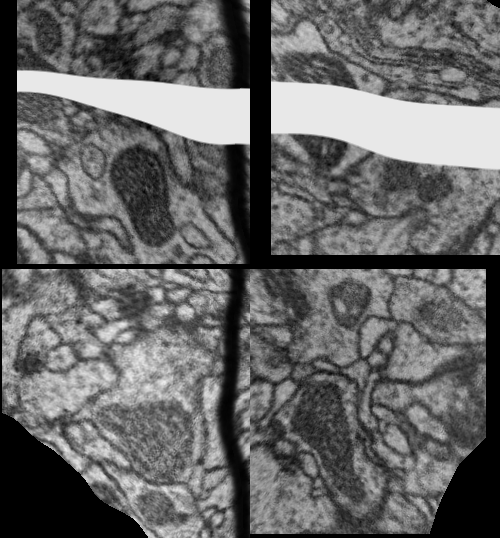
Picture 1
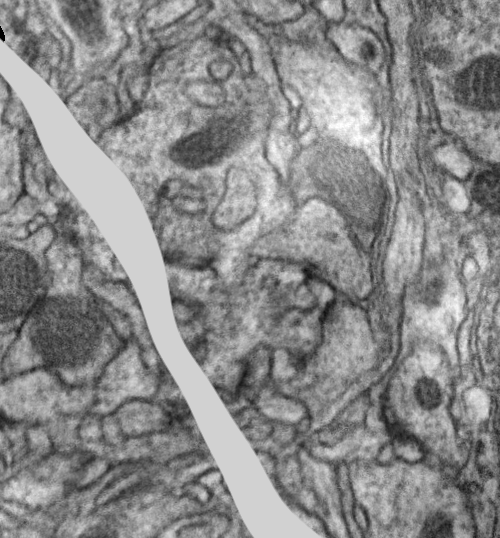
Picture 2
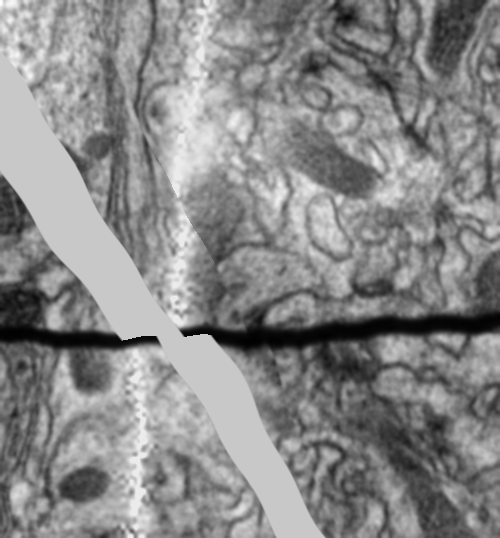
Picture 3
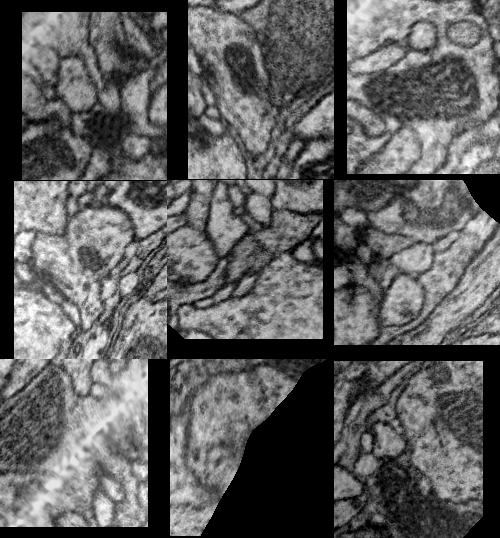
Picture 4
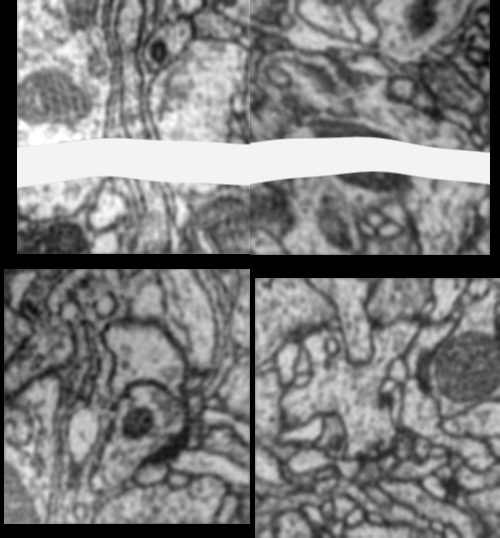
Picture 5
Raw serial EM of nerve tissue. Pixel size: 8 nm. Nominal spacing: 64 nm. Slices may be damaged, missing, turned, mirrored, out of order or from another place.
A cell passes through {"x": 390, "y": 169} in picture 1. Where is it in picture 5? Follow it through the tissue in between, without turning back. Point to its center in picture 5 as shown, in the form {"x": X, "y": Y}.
{"x": 148, "y": 425}

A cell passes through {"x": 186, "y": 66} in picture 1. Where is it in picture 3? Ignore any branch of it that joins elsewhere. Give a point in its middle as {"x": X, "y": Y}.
{"x": 229, "y": 173}

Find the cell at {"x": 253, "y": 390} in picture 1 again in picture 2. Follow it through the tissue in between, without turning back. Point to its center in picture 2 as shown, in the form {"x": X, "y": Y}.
{"x": 122, "y": 379}

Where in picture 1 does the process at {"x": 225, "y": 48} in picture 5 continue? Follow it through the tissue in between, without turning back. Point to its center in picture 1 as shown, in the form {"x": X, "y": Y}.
{"x": 209, "y": 15}

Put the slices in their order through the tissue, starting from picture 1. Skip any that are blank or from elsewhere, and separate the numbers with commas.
1, 4, 3, 2, 5

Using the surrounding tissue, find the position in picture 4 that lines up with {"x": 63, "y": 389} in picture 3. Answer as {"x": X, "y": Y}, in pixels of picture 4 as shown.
{"x": 159, "y": 217}

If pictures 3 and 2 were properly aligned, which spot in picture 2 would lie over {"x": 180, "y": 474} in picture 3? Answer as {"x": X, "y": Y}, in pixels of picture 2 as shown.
{"x": 368, "y": 409}

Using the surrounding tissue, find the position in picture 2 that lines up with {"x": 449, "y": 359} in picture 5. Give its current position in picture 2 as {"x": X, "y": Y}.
{"x": 90, "y": 319}

